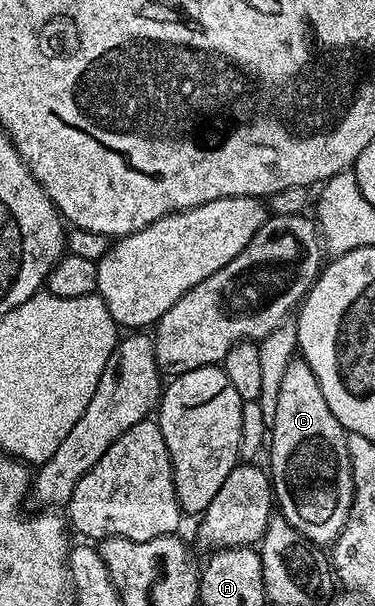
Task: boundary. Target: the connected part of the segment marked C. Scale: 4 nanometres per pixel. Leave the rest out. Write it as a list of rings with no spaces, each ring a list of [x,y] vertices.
[[[294,359],[285,367],[281,391],[277,391],[277,411],[269,429],[269,476],[278,512],[305,539],[320,547],[334,546],[349,519],[355,494],[347,446],[349,434],[337,415],[329,411],[321,385],[306,361]]]

